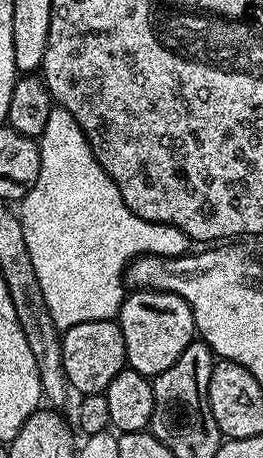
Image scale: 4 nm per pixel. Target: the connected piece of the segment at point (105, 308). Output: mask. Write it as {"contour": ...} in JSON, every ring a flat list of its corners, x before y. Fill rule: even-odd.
{"contour":[[51,108,48,124,40,138,42,162,36,183,20,202,20,218,24,243,43,292,46,311,51,313,55,327,65,331,76,323,113,321,118,316,124,300,124,274,126,266,136,257,181,257,187,252,188,238,175,225,140,219,124,203,116,183,100,167,92,147,86,142,82,128,66,109]]}

